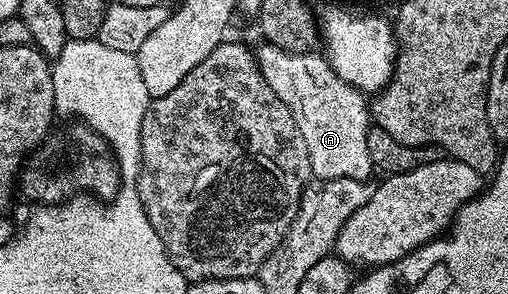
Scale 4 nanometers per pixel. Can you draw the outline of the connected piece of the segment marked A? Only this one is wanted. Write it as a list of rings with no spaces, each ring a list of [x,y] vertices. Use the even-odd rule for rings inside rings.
[[[265,41],[259,44],[254,59],[264,81],[272,85],[272,93],[288,105],[300,129],[300,137],[304,137],[304,145],[308,145],[311,176],[315,180],[340,177],[369,180],[376,168],[368,153],[372,111],[367,96],[343,81],[330,68],[325,54],[314,51],[288,53],[288,49],[280,49]]]

